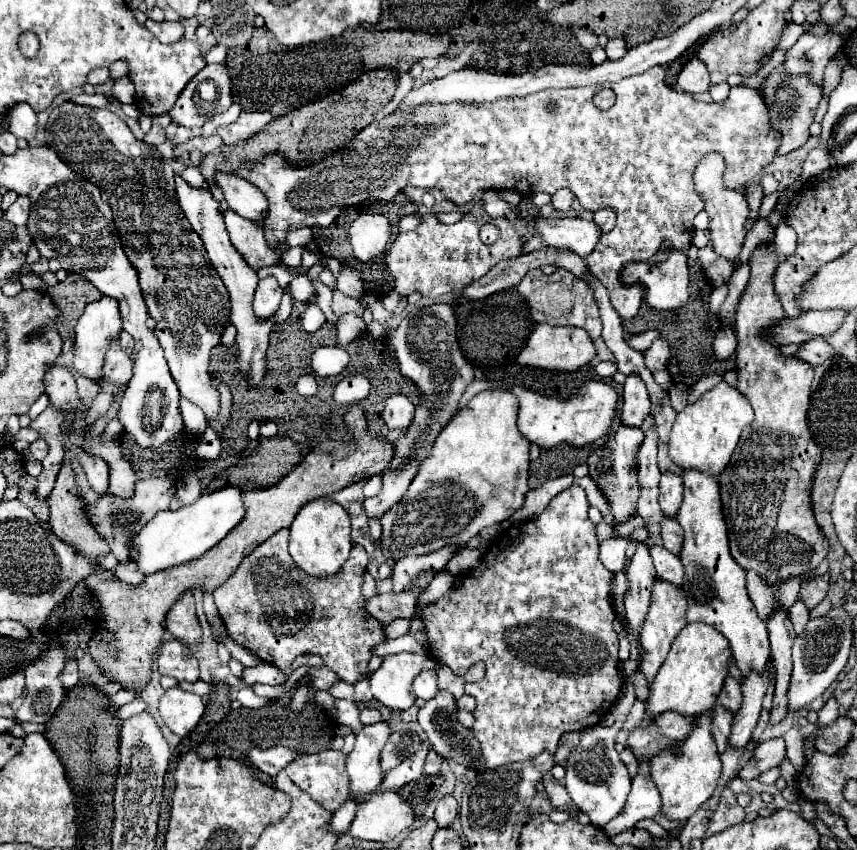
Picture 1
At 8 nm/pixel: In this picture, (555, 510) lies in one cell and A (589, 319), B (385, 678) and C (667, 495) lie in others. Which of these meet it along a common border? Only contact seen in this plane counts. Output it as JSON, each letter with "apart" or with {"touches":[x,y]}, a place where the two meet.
{"A":"apart","B":{"touches":[432,656]},"C":"apart"}

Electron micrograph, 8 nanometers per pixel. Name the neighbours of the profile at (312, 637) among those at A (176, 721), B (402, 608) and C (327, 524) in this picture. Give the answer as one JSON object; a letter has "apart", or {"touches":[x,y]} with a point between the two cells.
{"A":"apart","B":{"touches":[370,614]},"C":{"touches":[308,573]}}

